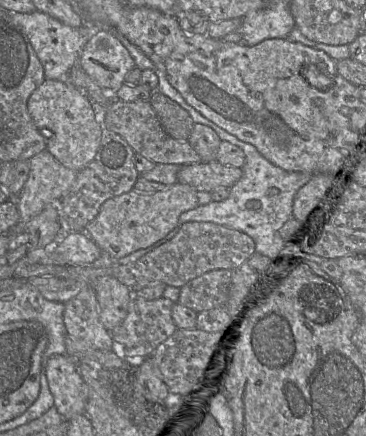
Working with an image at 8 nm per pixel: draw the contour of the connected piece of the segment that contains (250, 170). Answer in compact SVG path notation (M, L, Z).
M110 26L97 27L98 29L103 29L113 34L124 45L124 47L129 51L135 62L135 66L138 69L149 69L155 72L158 78L158 92L178 103L185 111L187 111L194 123L210 127L221 141L229 142L240 148L245 156L245 163L241 168L242 176L233 186L230 187L229 195L225 200L219 202L210 201L205 205L197 205L195 208L183 212L178 218L178 224L176 227L163 238L147 247L142 247L119 259L114 259L114 261L118 264L126 264L138 259L153 248L173 238L178 232L180 226L186 222L212 222L231 229L239 230L250 236L255 243L255 252L279 257L297 257L299 259L313 261L320 266L321 261L314 257L313 253L298 248L293 242L286 242L278 239L277 233L281 225L288 218L292 217L293 201L297 191L310 180L312 175L306 172L290 172L281 169L269 162L253 145L239 140L214 124L212 121L205 118L185 101L181 94L171 86L163 72L157 69L152 61L139 48L130 43L115 28Z

